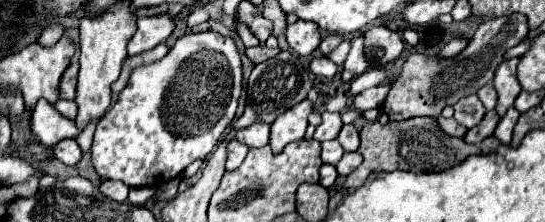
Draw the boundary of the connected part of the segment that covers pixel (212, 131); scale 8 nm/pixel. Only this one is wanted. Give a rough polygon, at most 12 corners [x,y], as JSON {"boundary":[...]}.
{"boundary":[[187,33],[97,123],[99,177],[161,187],[235,119],[231,37]]}

